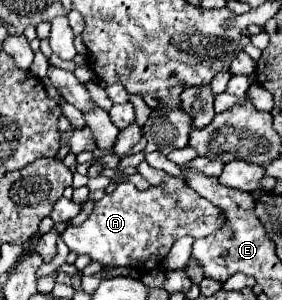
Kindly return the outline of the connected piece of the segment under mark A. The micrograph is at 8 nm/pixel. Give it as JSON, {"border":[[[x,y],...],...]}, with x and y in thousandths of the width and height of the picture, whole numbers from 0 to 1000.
{"border":[[[592,583],[571,617],[486,637],[465,610],[422,610],[415,630],[337,677],[330,710],[287,750],[238,757],[223,803],[273,850],[316,850],[365,890],[472,890],[535,903],[592,857],[621,797],[677,783],[734,790],[791,757],[784,697],[706,657],[642,590]]]}

